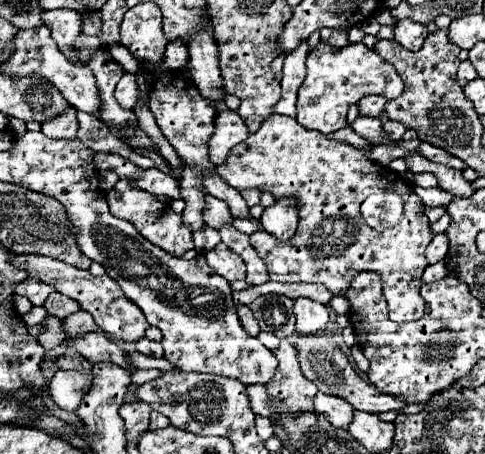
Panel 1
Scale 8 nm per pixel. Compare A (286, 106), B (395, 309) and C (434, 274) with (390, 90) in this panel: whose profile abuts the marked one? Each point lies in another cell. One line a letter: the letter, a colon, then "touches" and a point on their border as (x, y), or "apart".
A: touches (300, 85)
B: touches (309, 128)
C: apart

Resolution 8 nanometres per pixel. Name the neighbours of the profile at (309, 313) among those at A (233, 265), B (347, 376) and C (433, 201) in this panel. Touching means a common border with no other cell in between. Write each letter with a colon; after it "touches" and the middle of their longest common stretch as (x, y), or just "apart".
A: apart
B: touches (310, 334)
C: apart

